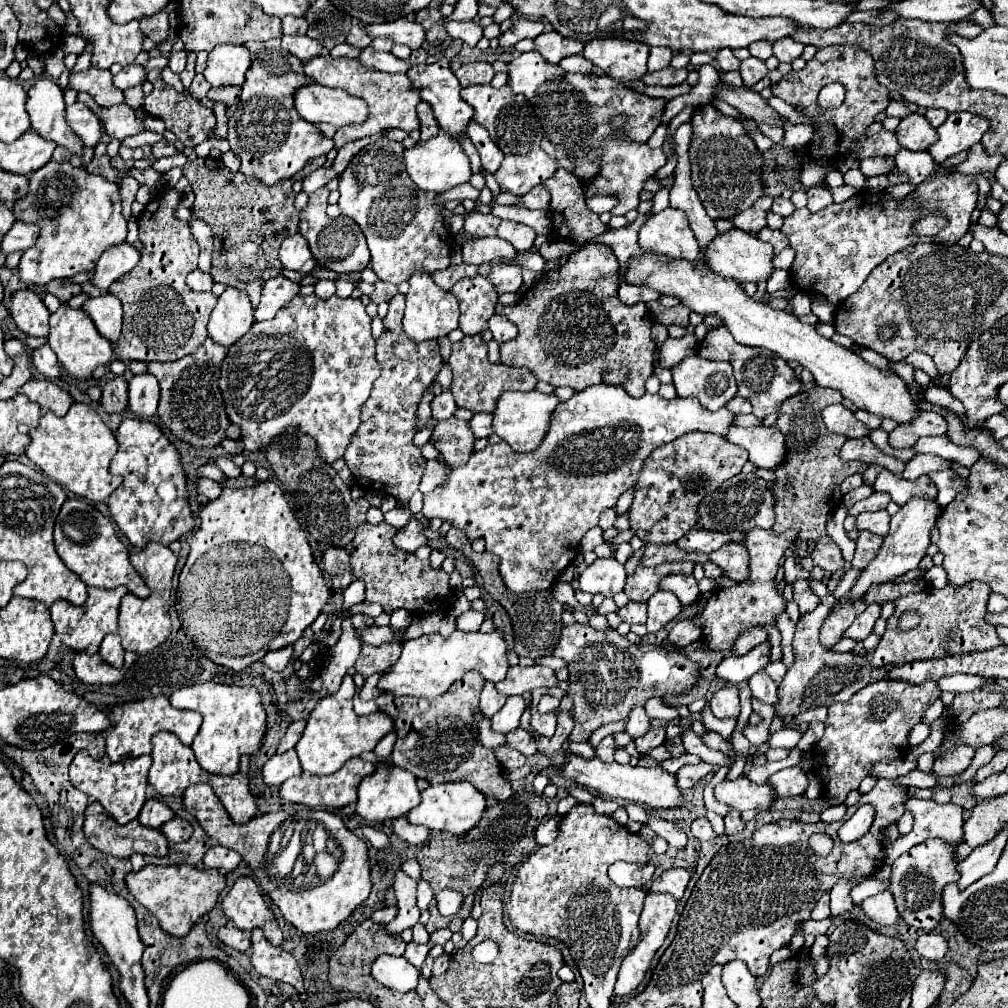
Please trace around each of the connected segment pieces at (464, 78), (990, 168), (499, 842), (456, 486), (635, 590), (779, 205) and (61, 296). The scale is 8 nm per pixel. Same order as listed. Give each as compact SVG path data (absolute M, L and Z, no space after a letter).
M471 62L471 64L463 64L455 74L457 74L461 86L467 88L473 84L489 84L495 70L489 62Z
M977 142L975 146L971 146L967 160L963 162L963 166L959 166L959 172L973 174L973 176L979 176L979 174L987 172L991 178L995 178L995 170L999 168L1000 163L1005 159L1003 155L987 154L983 150L983 144Z
M517 792L509 800L487 808L481 822L461 840L445 832L435 834L417 854L423 880L427 880L435 892L443 888L461 890L465 894L465 904L457 916L465 920L473 906L471 896L483 884L489 868L495 862L519 866L521 862L525 862L525 858L529 858L539 848L535 842L535 830L543 822L545 814L547 814L547 802L543 796L531 792Z
M589 386L553 412L553 426L535 452L519 454L507 446L507 442L499 442L489 444L481 452L473 452L465 466L451 468L447 482L425 494L423 514L427 518L451 520L453 526L461 528L469 540L485 538L487 552L501 558L499 572L511 592L521 594L529 590L547 590L573 562L579 552L579 540L587 530L597 526L599 514L613 508L617 498L635 484L641 464L651 450L689 432L713 432L725 438L733 418L735 414L727 408L711 412L699 406L697 398L665 400L659 394L631 398L619 386Z
M665 562L655 568L637 566L631 576L627 576L627 584L623 592L633 602L647 602L657 590L659 582L667 574L693 574L695 564L693 562Z
M777 196L775 202L773 202L773 206L771 206L771 212L775 212L775 214L779 214L779 216L785 218L787 214L795 212L795 206L791 204L791 200L785 200L783 196Z
M57 278L55 282L49 282L49 284L45 286L45 290L47 290L49 294L53 294L61 304L65 304L69 298L81 294L81 286L69 282L67 278Z

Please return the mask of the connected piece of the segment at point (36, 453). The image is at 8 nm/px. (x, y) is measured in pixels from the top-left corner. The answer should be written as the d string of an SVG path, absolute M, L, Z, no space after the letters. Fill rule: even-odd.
M73 404L63 418L51 412L41 416L39 428L31 430L31 444L25 454L35 466L39 466L57 484L69 488L75 496L101 502L121 484L121 476L109 474L109 462L115 452L117 440L99 414L87 404Z

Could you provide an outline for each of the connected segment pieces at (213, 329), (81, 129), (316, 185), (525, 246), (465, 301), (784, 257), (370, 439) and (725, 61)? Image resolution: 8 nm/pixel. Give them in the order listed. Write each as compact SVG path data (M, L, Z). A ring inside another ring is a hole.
M227 288L211 312L207 332L213 342L231 346L253 326L253 322L253 308L247 294L237 288Z
M75 102L73 106L67 106L65 110L67 124L71 124L71 130L75 136L81 138L85 146L95 146L103 134L101 120L81 102Z
M317 168L315 172L311 172L305 180L303 180L303 192L307 192L307 194L313 194L315 190L319 190L321 186L325 186L329 180L333 180L333 178L337 178L337 174L335 174L335 170L333 168Z
M503 220L497 228L497 236L507 240L509 244L513 244L513 248L517 252L525 252L533 246L535 242L535 230L525 226L525 224L517 224L517 222L511 222L511 220Z
M483 276L463 278L453 288L451 294L459 300L459 330L465 336L475 336L487 330L487 320L495 314L497 290Z
M789 247L783 249L780 253L775 255L773 258L773 265L775 268L781 268L784 270L789 270L795 259L795 251Z
M397 294L389 302L389 312L383 318L385 330L377 340L377 362L381 364L381 376L371 388L369 400L363 404L361 426L353 436L353 442L345 450L345 464L353 478L365 490L393 496L403 504L409 504L413 492L419 488L425 472L425 458L421 448L413 444L417 406L423 392L435 380L441 370L441 354L435 340L415 342L403 334L401 320L405 310L405 296Z
M723 48L723 50L719 50L717 52L717 64L721 66L721 70L723 72L731 72L731 70L739 70L739 66L741 66L741 60L737 60L735 58L735 54L731 52L731 50L727 50L727 48Z

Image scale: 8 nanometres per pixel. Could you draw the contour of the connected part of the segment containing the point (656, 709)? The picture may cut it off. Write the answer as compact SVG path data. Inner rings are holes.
M653 696L653 698L649 698L649 700L645 702L645 710L647 710L647 716L649 716L649 718L659 718L659 720L675 720L675 718L681 718L679 710L667 708L667 706L663 704L663 700L657 698L657 696Z

